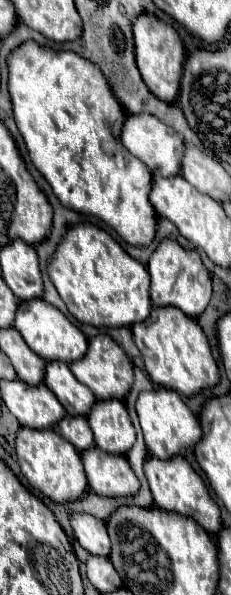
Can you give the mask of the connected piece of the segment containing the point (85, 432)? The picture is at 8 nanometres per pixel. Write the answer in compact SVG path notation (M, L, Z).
M64 416L58 426L56 426L58 434L62 438L66 438L76 450L86 450L88 446L94 444L94 436L92 430L88 426L88 420L84 416Z

